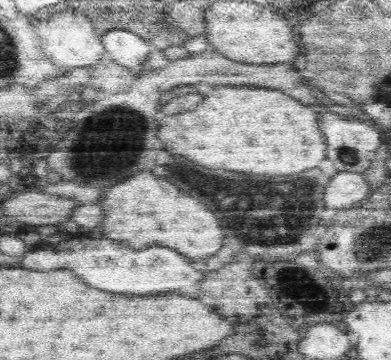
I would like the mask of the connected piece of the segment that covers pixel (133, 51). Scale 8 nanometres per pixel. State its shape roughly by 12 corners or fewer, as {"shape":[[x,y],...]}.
{"shape":[[125,29],[100,38],[106,60],[135,76],[153,50],[149,41]]}

